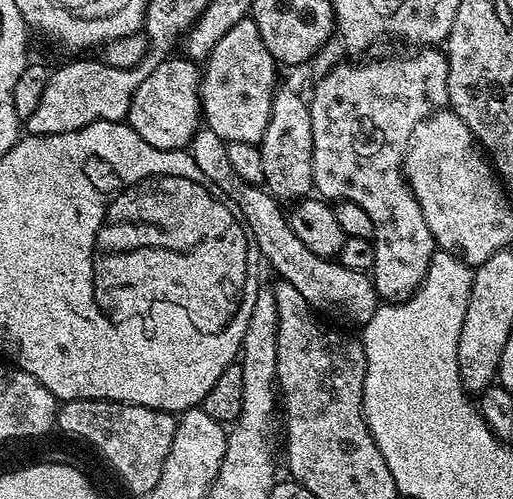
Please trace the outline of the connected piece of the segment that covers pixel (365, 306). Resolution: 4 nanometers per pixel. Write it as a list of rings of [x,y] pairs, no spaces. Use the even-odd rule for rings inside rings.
[[[208,127],[198,128],[197,134],[187,146],[187,152],[195,159],[195,167],[199,167],[199,171],[203,171],[203,175],[207,175],[211,183],[215,183],[217,190],[230,203],[239,207],[261,253],[262,262],[268,268],[270,265],[278,273],[276,276],[280,280],[295,286],[312,309],[317,310],[322,318],[330,322],[346,321],[349,325],[357,325],[356,327],[364,327],[369,322],[371,315],[375,315],[379,298],[373,286],[373,278],[368,272],[351,271],[343,267],[340,261],[315,255],[311,247],[306,247],[300,241],[299,235],[291,231],[282,202],[269,196],[261,185],[247,183],[247,179],[240,177],[231,168],[231,158],[227,156],[227,143],[222,137],[215,135],[215,131]]]

